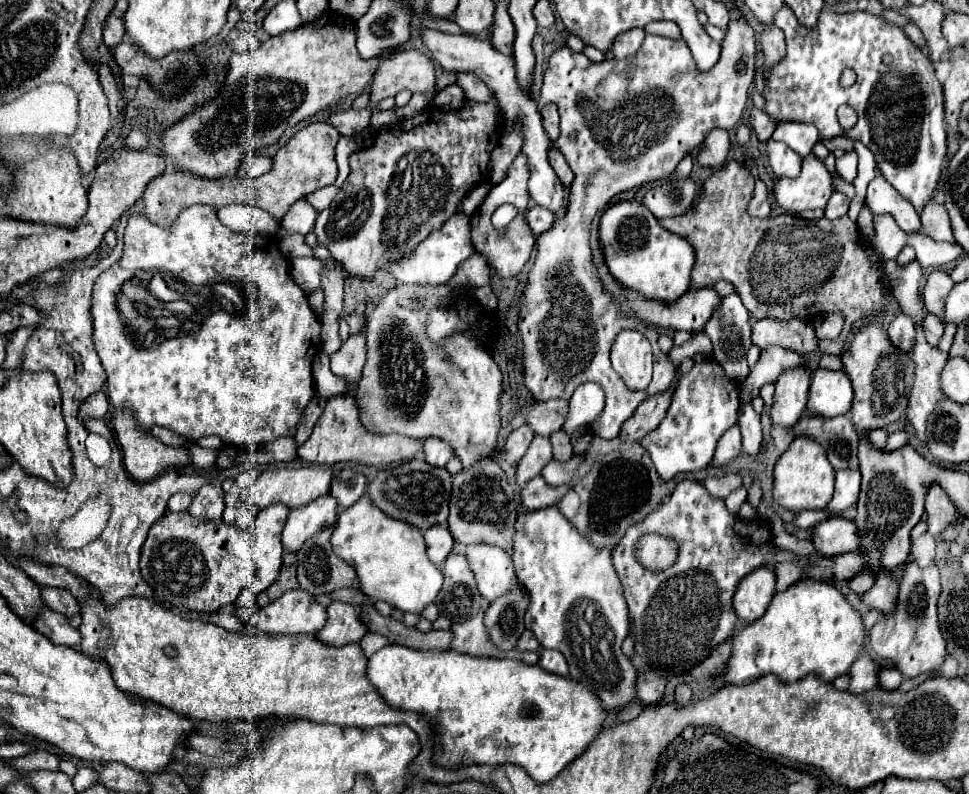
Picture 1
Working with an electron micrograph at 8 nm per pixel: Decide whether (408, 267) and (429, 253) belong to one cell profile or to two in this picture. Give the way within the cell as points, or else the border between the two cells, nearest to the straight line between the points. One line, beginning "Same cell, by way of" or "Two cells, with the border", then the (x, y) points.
Same cell, by way of (418, 263)

